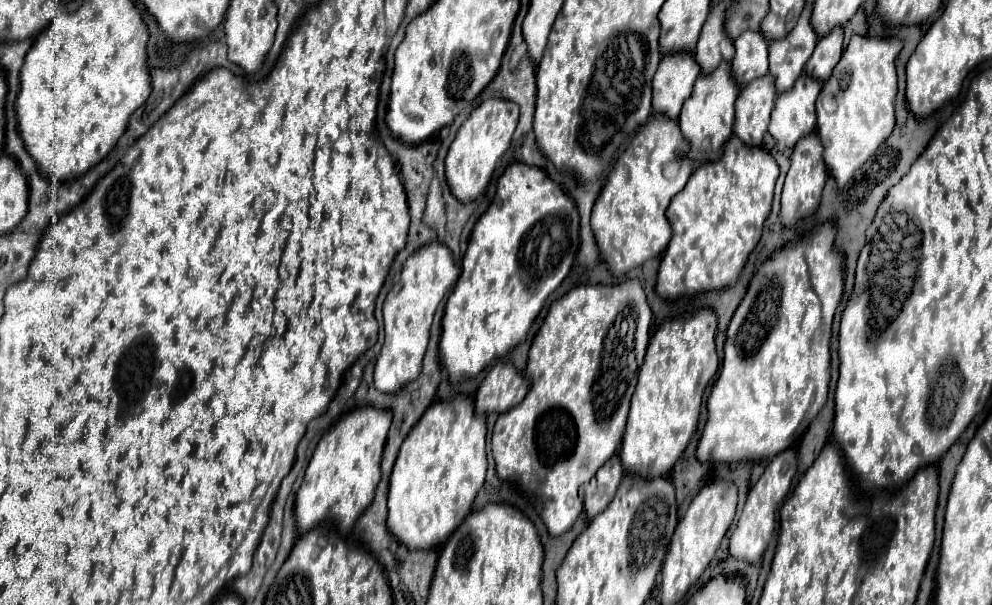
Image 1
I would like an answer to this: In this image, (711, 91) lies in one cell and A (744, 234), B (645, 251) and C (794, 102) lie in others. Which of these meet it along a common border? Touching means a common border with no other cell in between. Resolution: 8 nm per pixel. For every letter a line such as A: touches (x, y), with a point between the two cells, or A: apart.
A: touches (718, 155)
B: touches (686, 142)
C: apart

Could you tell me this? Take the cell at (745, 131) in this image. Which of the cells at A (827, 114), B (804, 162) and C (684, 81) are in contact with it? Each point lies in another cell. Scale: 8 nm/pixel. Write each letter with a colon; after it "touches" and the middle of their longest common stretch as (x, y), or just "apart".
A: apart
B: apart
C: apart

